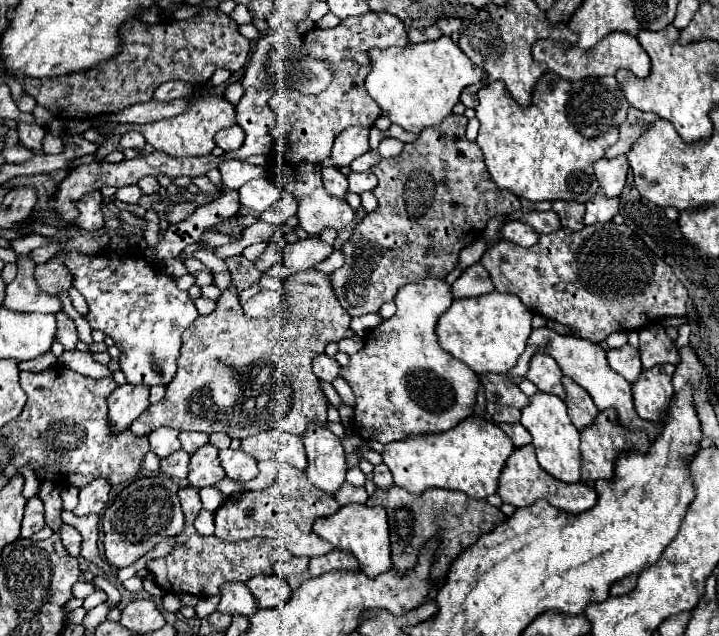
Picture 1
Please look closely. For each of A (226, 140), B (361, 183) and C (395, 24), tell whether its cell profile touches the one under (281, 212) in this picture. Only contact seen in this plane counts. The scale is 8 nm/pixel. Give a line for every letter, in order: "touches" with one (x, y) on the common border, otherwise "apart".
A: apart
B: apart
C: touches (294, 198)

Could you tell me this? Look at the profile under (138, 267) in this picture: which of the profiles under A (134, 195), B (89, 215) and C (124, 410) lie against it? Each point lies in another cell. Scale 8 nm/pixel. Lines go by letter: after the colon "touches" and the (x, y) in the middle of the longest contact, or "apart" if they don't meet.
A: apart
B: apart
C: touches (138, 384)

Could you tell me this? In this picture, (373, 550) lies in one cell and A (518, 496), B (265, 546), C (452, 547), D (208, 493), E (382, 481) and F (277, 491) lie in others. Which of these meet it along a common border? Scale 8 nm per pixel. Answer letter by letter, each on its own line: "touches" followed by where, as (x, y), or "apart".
A: apart
B: apart
C: touches (388, 530)
D: apart
E: apart
F: touches (317, 534)

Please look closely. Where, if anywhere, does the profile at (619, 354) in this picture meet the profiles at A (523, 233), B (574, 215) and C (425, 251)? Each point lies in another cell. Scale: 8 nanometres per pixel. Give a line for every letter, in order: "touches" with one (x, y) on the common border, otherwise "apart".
A: apart
B: apart
C: apart

